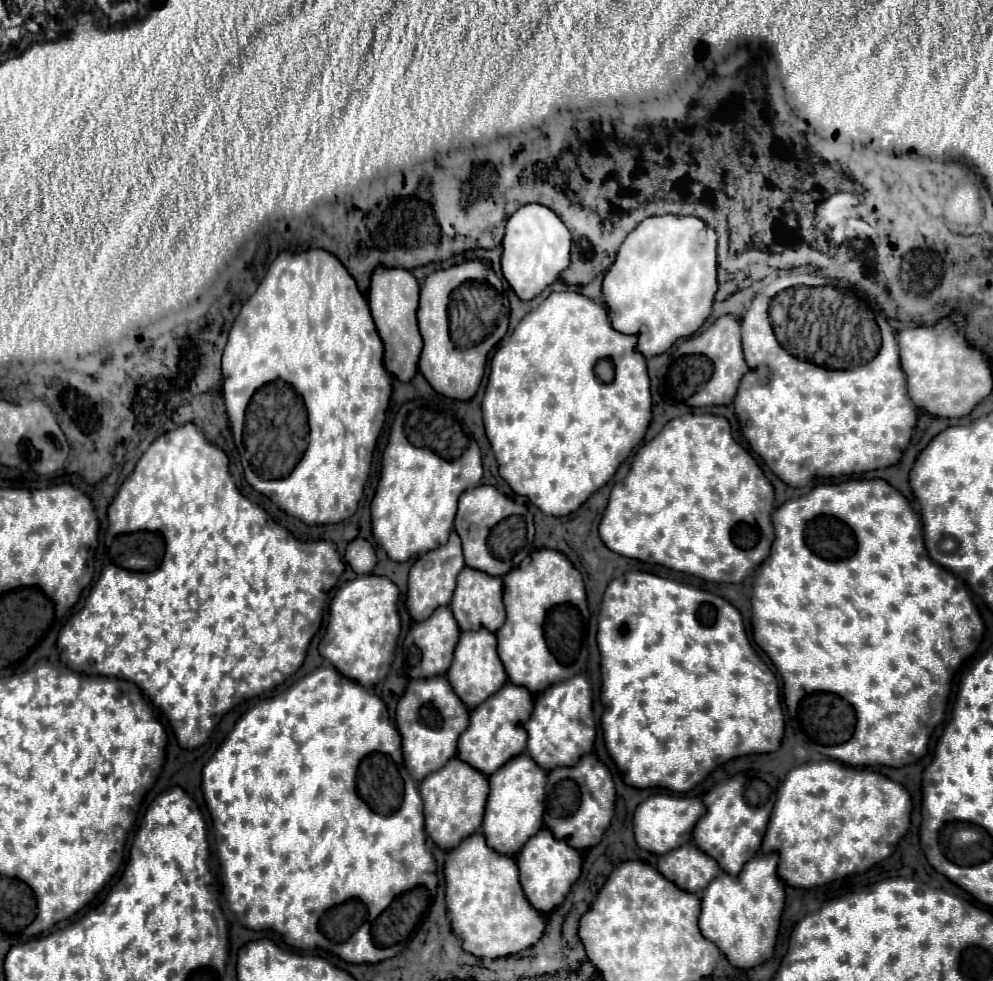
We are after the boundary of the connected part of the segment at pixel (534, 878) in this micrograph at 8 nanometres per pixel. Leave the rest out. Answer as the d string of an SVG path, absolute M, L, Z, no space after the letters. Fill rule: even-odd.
M546 827L526 841L526 845L516 855L516 861L518 861L520 883L524 887L524 893L530 905L540 913L550 913L554 907L558 907L564 901L566 893L570 891L572 883L580 877L580 869L582 869L580 851L572 849L566 841L552 837L552 831Z

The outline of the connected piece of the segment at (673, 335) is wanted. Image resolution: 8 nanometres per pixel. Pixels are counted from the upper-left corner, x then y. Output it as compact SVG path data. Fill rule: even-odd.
M658 215L644 219L622 243L602 285L612 327L638 335L638 351L650 359L668 351L678 339L696 333L708 319L718 289L716 233L698 217ZM704 227L704 243L696 237Z

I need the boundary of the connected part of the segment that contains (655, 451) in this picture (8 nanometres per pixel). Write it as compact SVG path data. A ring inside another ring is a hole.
M688 413L668 421L652 441L638 449L628 477L612 487L598 531L602 541L624 557L658 563L714 583L740 583L768 557L774 541L772 509L774 487L752 453L734 439L730 421L712 413Z

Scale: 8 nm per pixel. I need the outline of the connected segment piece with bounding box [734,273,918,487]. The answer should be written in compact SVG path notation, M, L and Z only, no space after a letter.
M790 273L790 275L776 277L774 283L770 283L770 289L766 287L756 295L750 309L742 315L742 347L744 347L744 357L750 371L742 377L738 395L734 399L736 415L740 419L742 433L748 439L750 447L766 461L766 465L784 483L792 487L804 487L808 481L822 479L822 477L854 475L854 467L856 467L856 473L866 473L872 469L882 469L898 463L904 449L910 443L910 437L914 433L916 419L918 419L918 407L908 397L906 375L902 371L900 357L898 357L896 331L890 327L884 315L879 313L875 317L882 339L876 361L870 361L852 369L820 369L820 365L812 365L810 361L800 361L798 357L792 357L792 353L788 353L778 343L768 317L770 299L780 289L790 285L792 287L802 285L802 283L828 285L828 283L842 283L842 281L834 281L816 273Z

